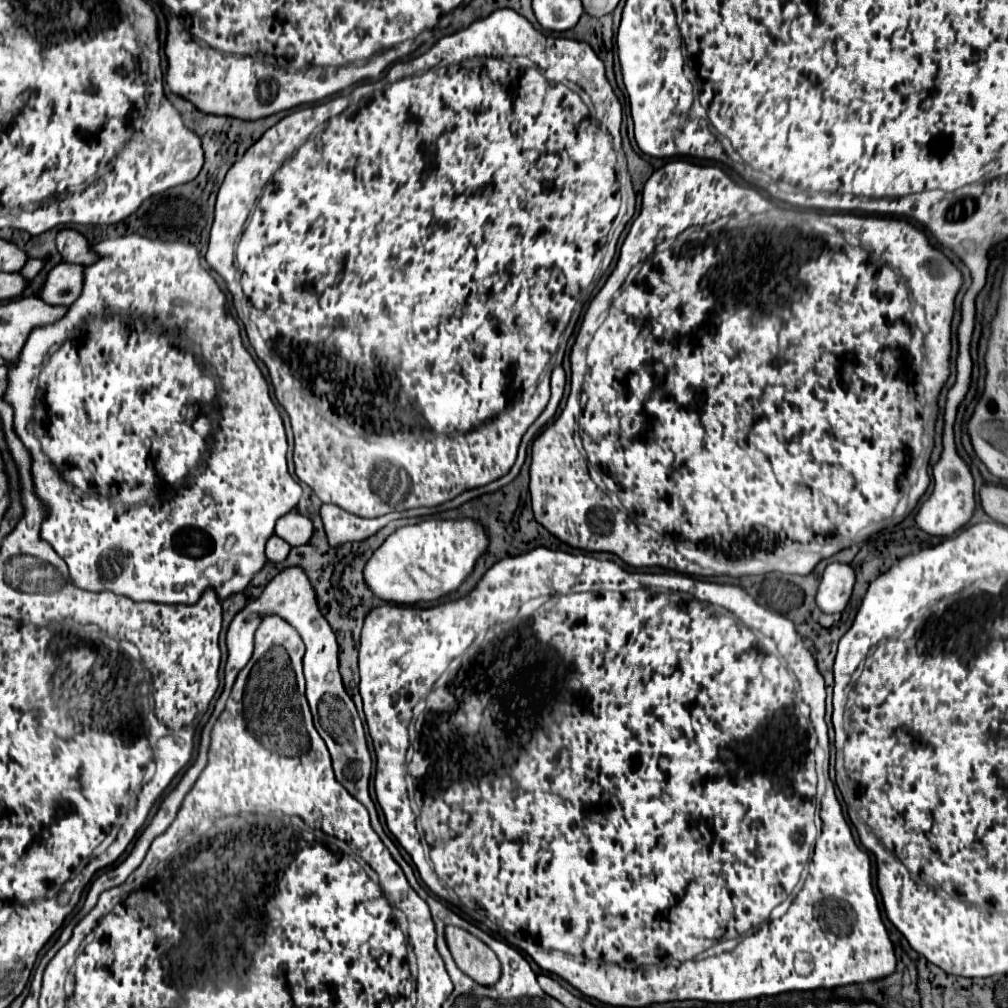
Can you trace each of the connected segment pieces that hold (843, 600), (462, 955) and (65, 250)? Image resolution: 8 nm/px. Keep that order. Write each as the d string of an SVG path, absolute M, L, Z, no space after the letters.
M830 563L822 575L816 603L826 613L840 613L852 597L856 577L854 569L844 563Z
M446 925L446 945L452 953L456 967L474 979L478 985L494 985L500 979L500 961L488 945L464 929Z
M62 229L56 237L56 247L66 263L92 265L98 259L98 255L90 249L90 243L86 241L86 237L74 229Z

